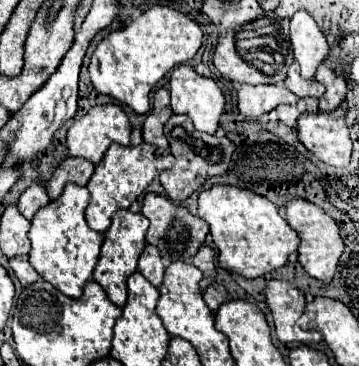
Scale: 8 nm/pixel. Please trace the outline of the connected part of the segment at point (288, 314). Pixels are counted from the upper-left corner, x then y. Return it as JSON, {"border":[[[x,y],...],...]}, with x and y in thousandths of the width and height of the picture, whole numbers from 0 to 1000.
{"border":[[[755,762],[744,773],[744,790],[738,790],[738,811],[744,811],[744,833],[760,855],[760,872],[766,872],[766,910],[772,910],[772,926],[783,937],[889,937],[900,921],[894,910],[883,904],[844,904],[827,883],[827,872],[844,861],[844,844],[850,844],[850,806],[805,768],[766,768]]]}

